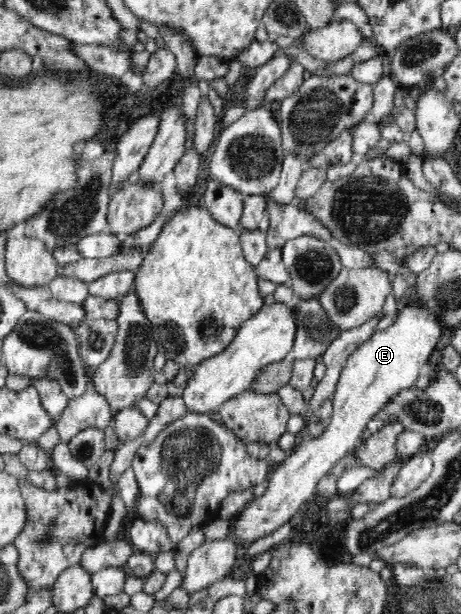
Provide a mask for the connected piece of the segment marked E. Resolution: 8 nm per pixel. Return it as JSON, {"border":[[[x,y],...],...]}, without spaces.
{"border":[[[406,306],[399,308],[399,313],[395,322],[388,326],[385,330],[378,330],[374,335],[361,343],[348,357],[344,369],[342,369],[335,394],[332,395],[333,413],[331,422],[328,427],[320,433],[318,437],[306,440],[306,443],[301,443],[298,447],[288,453],[283,462],[278,468],[268,477],[268,489],[258,497],[255,497],[247,508],[240,509],[237,515],[231,520],[230,528],[228,529],[228,540],[232,540],[232,544],[244,547],[270,535],[285,523],[293,523],[297,520],[300,505],[306,504],[308,499],[317,491],[319,481],[324,479],[334,465],[338,464],[350,451],[352,447],[358,443],[362,433],[367,429],[368,421],[374,415],[379,413],[380,407],[386,405],[392,397],[396,396],[402,389],[413,387],[418,380],[428,370],[428,359],[432,355],[432,351],[436,349],[443,328],[438,322],[438,318],[434,316],[434,312],[430,312],[428,308],[422,306]]]}

